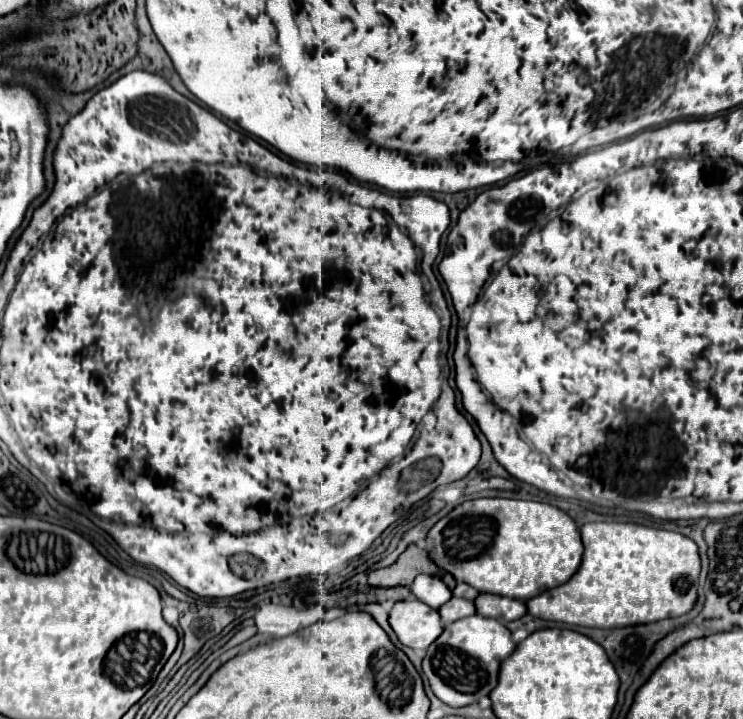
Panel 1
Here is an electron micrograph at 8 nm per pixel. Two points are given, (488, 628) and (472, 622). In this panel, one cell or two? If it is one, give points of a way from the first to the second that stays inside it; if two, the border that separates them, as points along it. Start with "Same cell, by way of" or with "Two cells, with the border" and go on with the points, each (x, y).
Same cell, by way of (480, 625)

